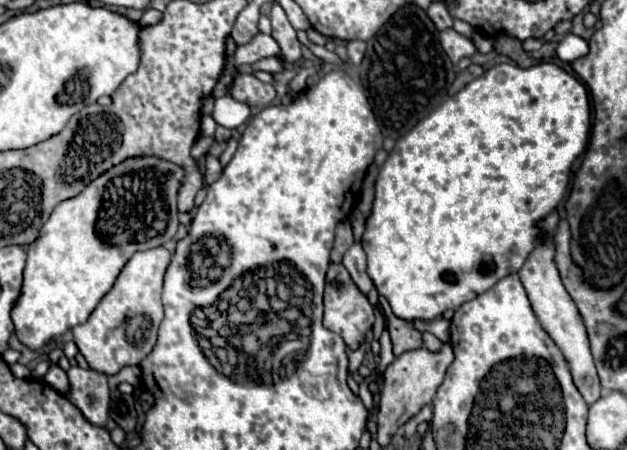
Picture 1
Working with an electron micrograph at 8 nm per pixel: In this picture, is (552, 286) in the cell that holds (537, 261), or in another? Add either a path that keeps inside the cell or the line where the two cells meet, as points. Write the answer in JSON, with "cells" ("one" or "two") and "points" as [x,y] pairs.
{"cells":"one","points":[[543,282]]}

